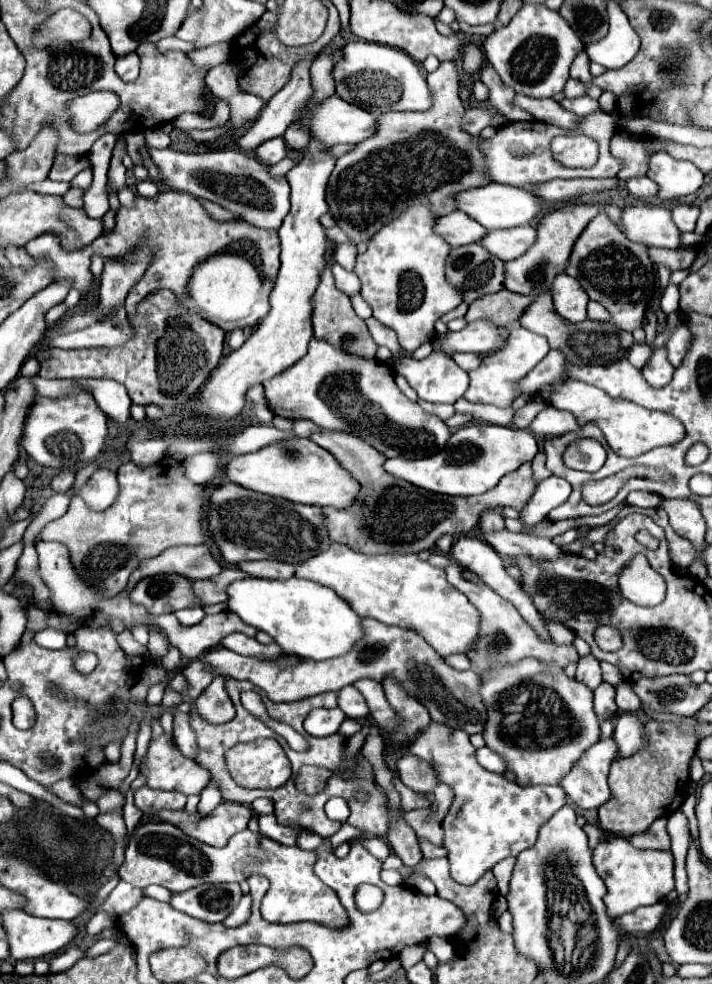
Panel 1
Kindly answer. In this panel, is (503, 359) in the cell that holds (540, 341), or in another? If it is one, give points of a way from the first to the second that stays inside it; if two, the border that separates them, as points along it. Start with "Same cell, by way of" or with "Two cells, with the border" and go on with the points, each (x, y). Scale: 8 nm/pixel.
Same cell, by way of (521, 348)

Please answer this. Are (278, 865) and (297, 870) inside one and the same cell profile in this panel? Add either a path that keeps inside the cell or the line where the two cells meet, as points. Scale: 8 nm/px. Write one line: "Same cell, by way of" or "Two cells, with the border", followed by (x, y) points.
Same cell, by way of (288, 869)

